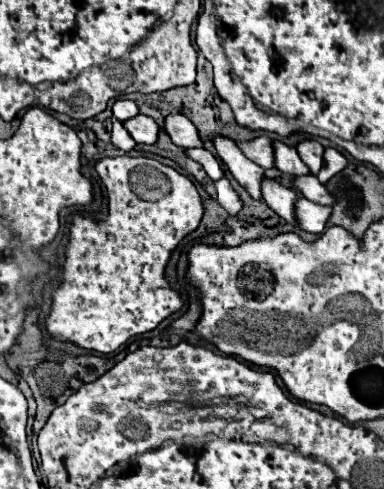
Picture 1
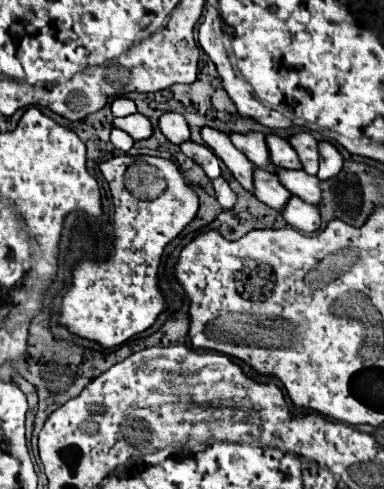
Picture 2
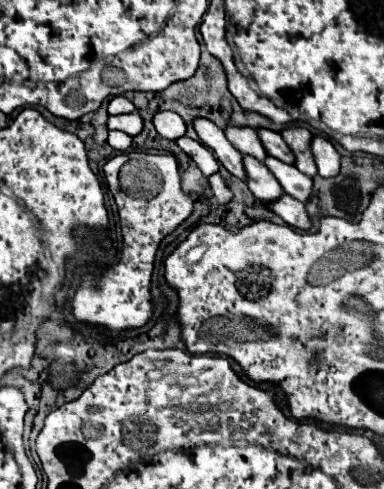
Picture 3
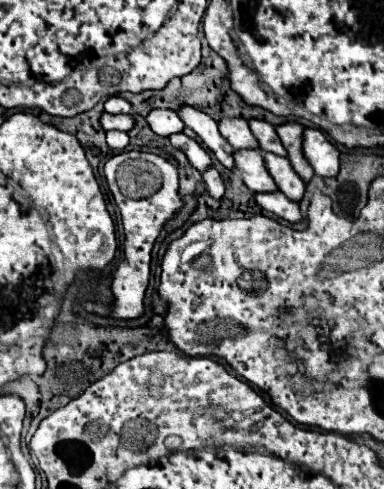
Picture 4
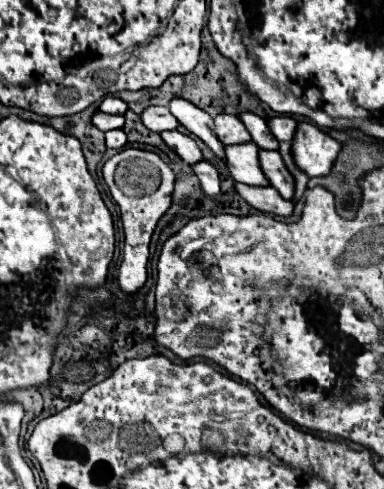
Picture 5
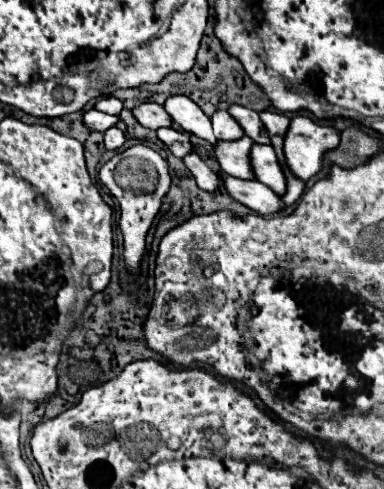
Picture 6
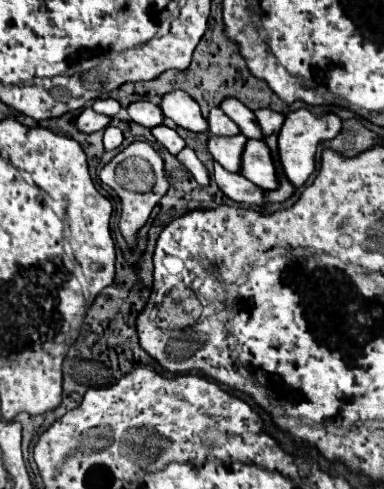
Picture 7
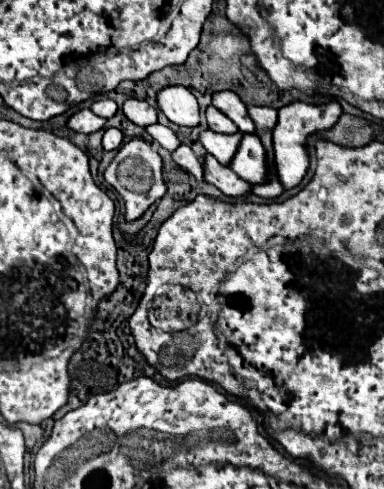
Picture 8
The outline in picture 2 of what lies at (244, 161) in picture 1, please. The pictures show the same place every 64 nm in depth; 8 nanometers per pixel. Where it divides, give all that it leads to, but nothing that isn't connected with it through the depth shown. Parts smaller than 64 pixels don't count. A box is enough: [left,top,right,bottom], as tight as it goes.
[202,128,256,192]

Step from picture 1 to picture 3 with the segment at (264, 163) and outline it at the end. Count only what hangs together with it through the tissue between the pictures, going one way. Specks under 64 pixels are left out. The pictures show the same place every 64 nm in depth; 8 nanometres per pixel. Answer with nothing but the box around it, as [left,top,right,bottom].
[224,126,266,160]

